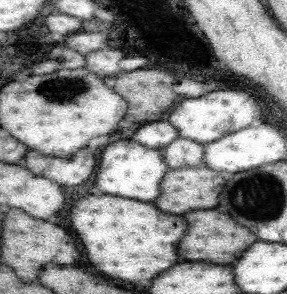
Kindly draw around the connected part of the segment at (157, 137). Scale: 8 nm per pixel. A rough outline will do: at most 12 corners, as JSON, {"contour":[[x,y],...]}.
{"contour":[[153,121],[126,134],[158,151],[177,140],[169,121]]}

